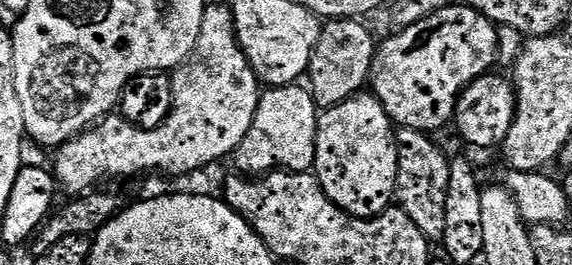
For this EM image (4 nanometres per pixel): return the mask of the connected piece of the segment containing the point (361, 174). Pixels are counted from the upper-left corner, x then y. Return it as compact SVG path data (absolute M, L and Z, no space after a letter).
M359 95L326 108L314 128L315 164L313 175L319 178L323 191L343 211L356 215L359 221L382 216L397 191L399 153L391 140L393 124L374 100Z

